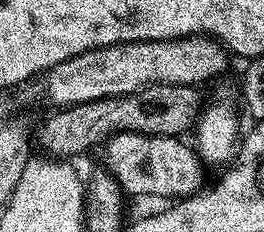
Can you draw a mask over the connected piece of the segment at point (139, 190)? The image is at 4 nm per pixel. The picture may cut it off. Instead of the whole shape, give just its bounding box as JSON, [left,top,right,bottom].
[104,133,205,199]

